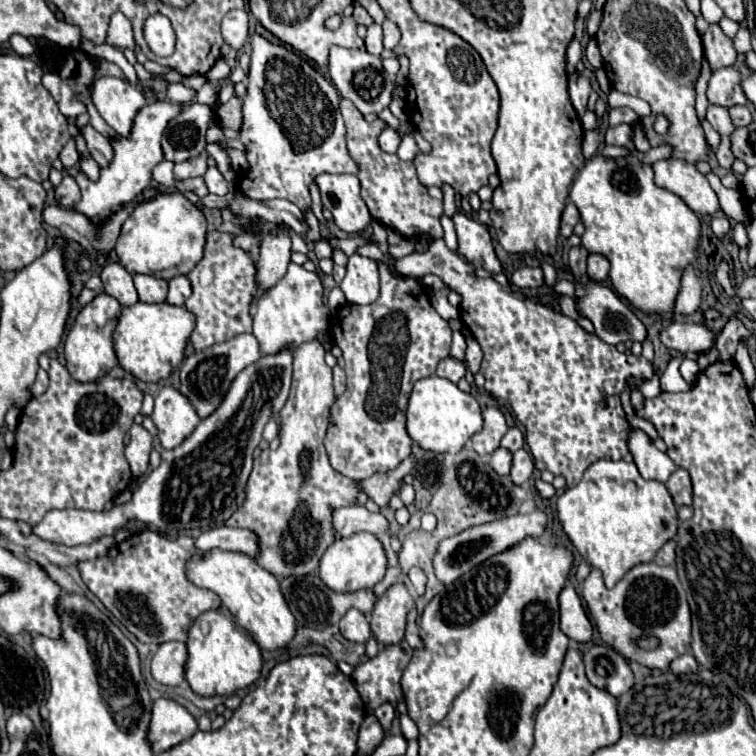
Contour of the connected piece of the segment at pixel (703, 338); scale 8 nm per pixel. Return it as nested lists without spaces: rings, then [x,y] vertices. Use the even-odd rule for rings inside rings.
[[[670,323],[660,331],[660,341],[674,351],[706,351],[712,347],[716,333],[706,329],[702,323]]]

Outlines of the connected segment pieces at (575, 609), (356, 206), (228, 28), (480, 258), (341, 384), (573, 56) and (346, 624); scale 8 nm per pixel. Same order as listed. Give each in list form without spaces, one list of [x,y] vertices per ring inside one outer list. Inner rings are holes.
[[[564,585],[560,591],[560,629],[578,643],[586,643],[592,639],[592,625],[586,617],[580,597],[576,595],[572,585]]]
[[[318,175],[322,205],[332,213],[334,223],[348,235],[364,231],[370,223],[370,211],[360,197],[356,175]]]
[[[240,9],[226,13],[226,17],[222,19],[222,35],[232,49],[242,49],[248,41],[248,13]]]
[[[456,213],[452,221],[458,233],[458,253],[474,267],[484,267],[488,273],[500,273],[502,265],[494,253],[486,225],[466,217],[464,213]]]
[[[334,367],[334,391],[336,395],[342,395],[346,391],[346,375],[344,375],[344,369],[342,367]]]
[[[572,39],[566,51],[566,71],[568,75],[572,75],[576,71],[576,63],[582,59],[582,45],[578,39]]]
[[[356,609],[346,611],[346,615],[340,619],[340,633],[344,639],[348,639],[352,643],[366,643],[372,637],[368,619],[364,615],[360,615],[360,611],[356,611]]]

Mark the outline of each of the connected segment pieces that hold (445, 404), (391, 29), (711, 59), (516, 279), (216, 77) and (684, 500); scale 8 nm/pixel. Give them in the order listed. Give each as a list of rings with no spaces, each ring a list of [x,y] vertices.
[[[438,375],[420,379],[414,385],[408,399],[406,431],[412,437],[412,441],[424,451],[458,453],[472,435],[482,431],[480,405],[470,393],[460,391],[458,385],[454,385],[448,379],[440,379]]]
[[[388,19],[384,21],[382,29],[384,29],[384,49],[394,49],[400,41],[400,29]]]
[[[708,29],[702,35],[702,43],[704,43],[704,55],[706,55],[712,71],[716,67],[734,65],[736,49],[732,47],[732,39],[728,39],[722,33],[722,29]]]
[[[522,267],[522,269],[514,271],[514,275],[512,275],[512,283],[518,285],[518,287],[540,289],[540,287],[544,287],[544,281],[542,281],[542,269]]]
[[[218,59],[213,67],[205,75],[211,81],[219,82],[229,77],[231,68],[223,60]]]
[[[676,469],[670,479],[666,481],[666,487],[676,503],[676,507],[680,505],[688,505],[692,507],[692,485],[690,485],[690,475],[684,469]]]

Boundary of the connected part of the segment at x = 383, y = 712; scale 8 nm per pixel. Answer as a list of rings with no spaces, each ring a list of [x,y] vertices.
[[[384,703],[384,705],[380,705],[378,709],[374,709],[374,715],[376,715],[376,719],[380,721],[382,729],[388,731],[388,729],[390,729],[390,723],[392,723],[392,719],[394,719],[394,707],[392,707],[390,703]]]

